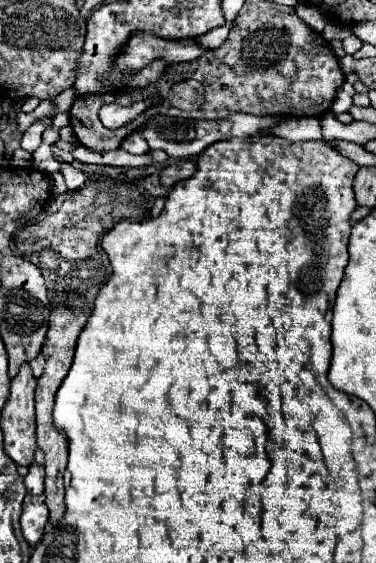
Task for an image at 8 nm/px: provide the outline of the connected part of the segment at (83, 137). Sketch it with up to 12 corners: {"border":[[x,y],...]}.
{"border":[[113,93],[79,95],[71,107],[77,141],[93,151],[121,147],[123,139],[161,114],[149,108],[123,129],[107,129],[97,109]]}

